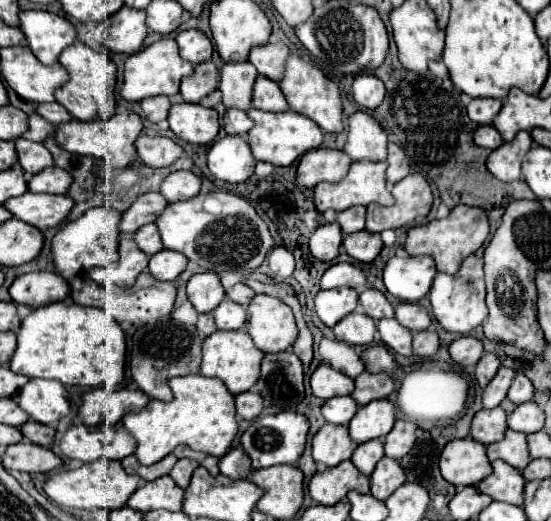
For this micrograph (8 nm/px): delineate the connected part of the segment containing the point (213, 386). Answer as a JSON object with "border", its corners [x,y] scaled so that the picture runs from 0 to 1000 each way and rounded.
{"border":[[[368,718],[314,724],[307,741],[318,756],[310,772],[274,768],[263,787],[227,795],[223,802],[223,818],[249,845],[249,883],[263,894],[281,891],[310,871],[325,852],[339,852],[350,864],[401,879],[419,860],[434,821],[426,802],[426,764],[408,749],[408,741],[401,741],[401,733]]]}

